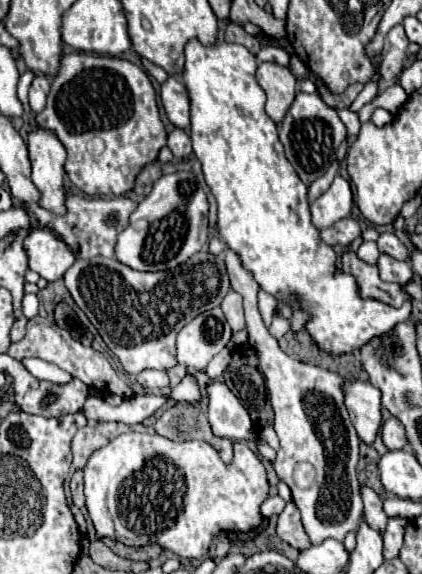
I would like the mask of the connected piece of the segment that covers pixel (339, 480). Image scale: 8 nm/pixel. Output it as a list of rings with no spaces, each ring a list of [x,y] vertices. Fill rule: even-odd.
[[[225,250],[227,274],[231,288],[243,296],[245,318],[247,318],[248,343],[253,344],[259,356],[259,370],[265,378],[269,402],[275,412],[275,432],[279,436],[281,448],[275,458],[277,476],[291,488],[293,502],[303,514],[307,530],[317,530],[317,542],[335,538],[343,542],[347,532],[357,532],[363,516],[363,502],[359,494],[357,462],[359,462],[359,436],[349,420],[347,408],[343,404],[341,384],[343,378],[329,370],[321,370],[311,364],[289,358],[277,344],[277,340],[265,328],[261,314],[257,310],[259,284],[247,272],[239,260],[239,254]],[[299,462],[311,462],[317,470],[317,484],[309,490],[301,490],[293,482],[293,468]]]

